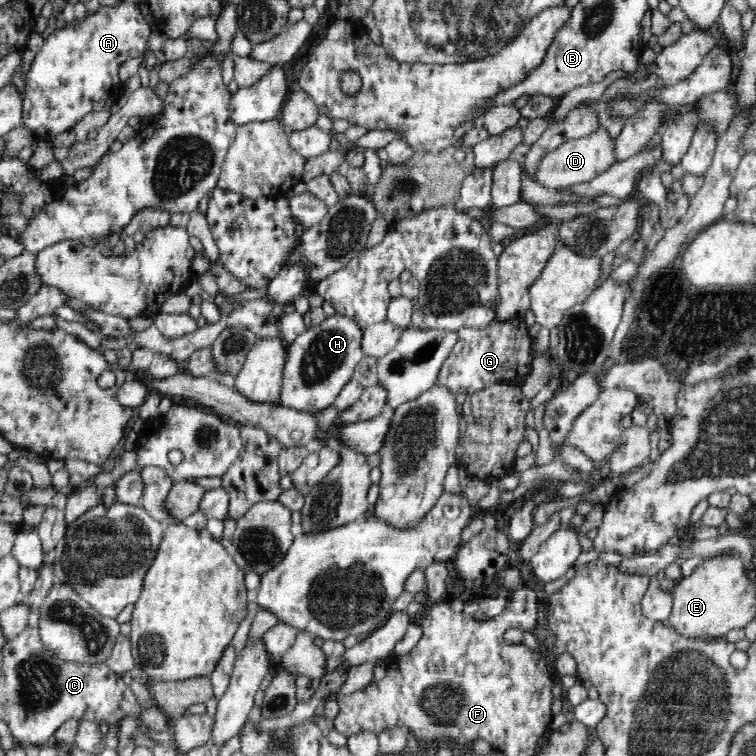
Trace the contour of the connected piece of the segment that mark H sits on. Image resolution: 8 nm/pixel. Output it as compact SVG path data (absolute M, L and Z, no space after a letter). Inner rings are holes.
M334 313L320 324L312 325L287 347L287 360L283 372L283 388L280 405L316 414L334 404L336 396L352 378L354 368L365 356L361 347L363 329L356 321Z

